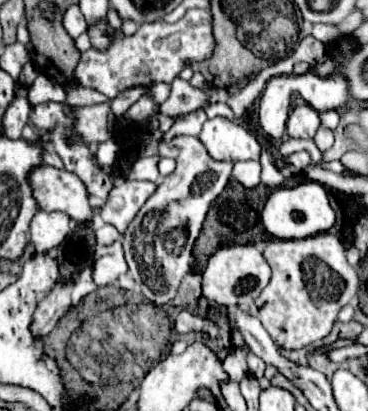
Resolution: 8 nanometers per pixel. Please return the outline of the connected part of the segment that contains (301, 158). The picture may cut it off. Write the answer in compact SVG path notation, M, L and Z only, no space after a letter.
M299 151L299 153L293 153L293 155L285 157L283 161L285 161L285 163L291 163L291 165L295 165L297 169L305 169L305 167L311 163L311 155L309 155L307 151Z

